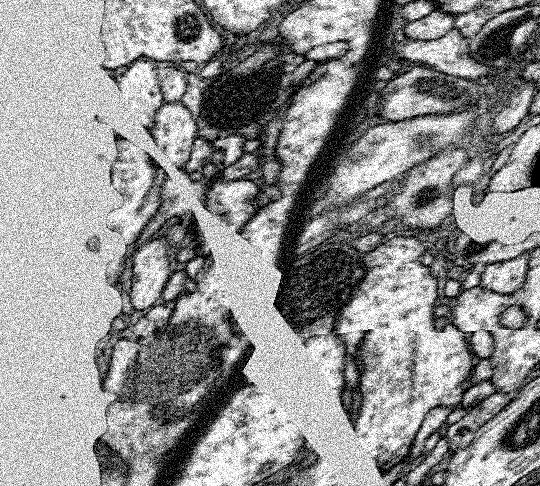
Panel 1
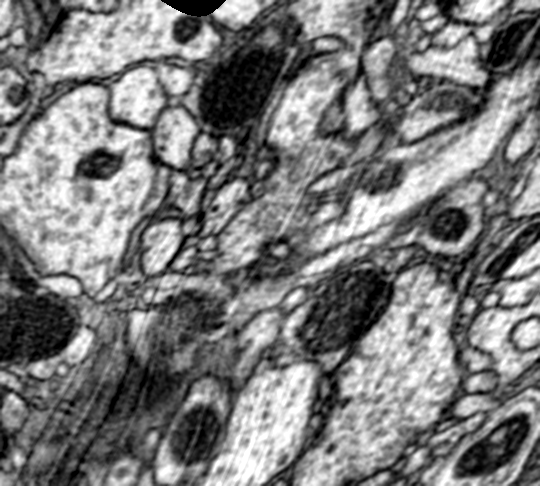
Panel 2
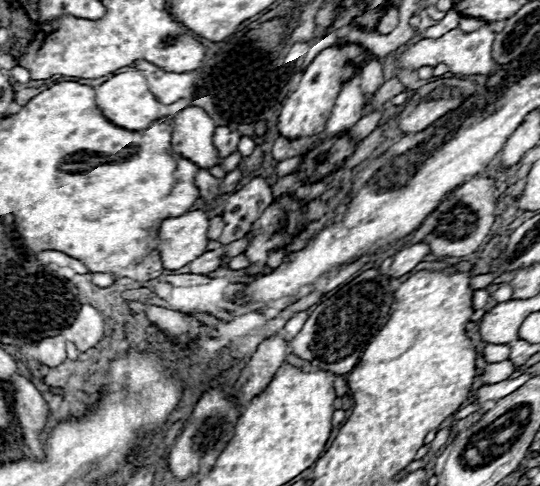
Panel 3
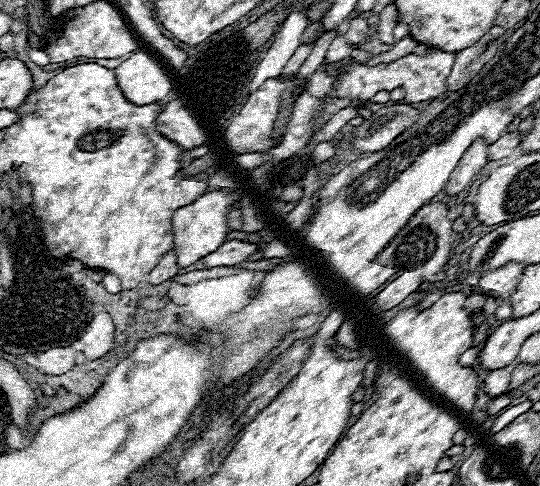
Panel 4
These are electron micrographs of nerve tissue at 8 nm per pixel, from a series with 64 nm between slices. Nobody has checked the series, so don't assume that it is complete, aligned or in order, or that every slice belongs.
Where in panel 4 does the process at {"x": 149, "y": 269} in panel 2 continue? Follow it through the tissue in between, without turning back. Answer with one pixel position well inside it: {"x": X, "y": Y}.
{"x": 200, "y": 227}

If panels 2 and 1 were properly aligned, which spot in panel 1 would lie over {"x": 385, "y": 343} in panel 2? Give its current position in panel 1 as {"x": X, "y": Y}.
{"x": 370, "y": 320}

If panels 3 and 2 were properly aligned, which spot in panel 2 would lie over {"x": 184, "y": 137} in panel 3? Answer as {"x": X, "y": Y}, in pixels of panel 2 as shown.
{"x": 169, "y": 143}

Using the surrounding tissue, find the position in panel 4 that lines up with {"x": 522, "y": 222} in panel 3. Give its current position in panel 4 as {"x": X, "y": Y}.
{"x": 476, "y": 235}

